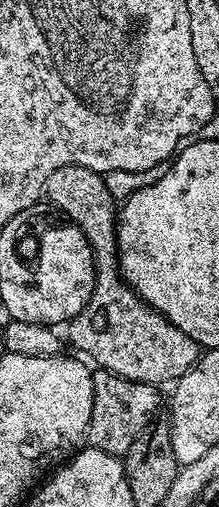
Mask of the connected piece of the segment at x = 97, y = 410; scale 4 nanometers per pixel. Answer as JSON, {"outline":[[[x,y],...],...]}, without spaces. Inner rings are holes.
{"outline":[[[92,371],[93,410],[87,427],[87,444],[110,456],[126,457],[129,446],[160,415],[159,391],[154,384],[133,382],[112,372]]]}

